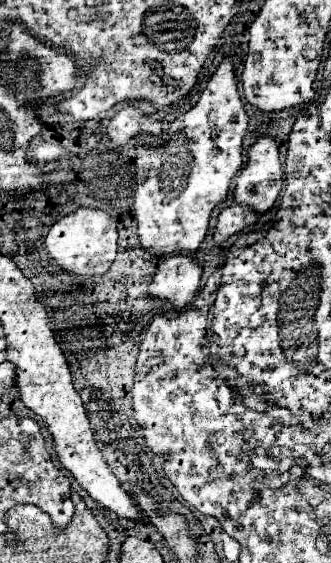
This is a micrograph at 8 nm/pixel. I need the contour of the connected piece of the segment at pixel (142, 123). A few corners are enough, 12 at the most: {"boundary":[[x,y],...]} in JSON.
{"boundary":[[125,106],[109,120],[111,142],[127,144],[149,132],[159,136],[161,124],[137,106]]}

